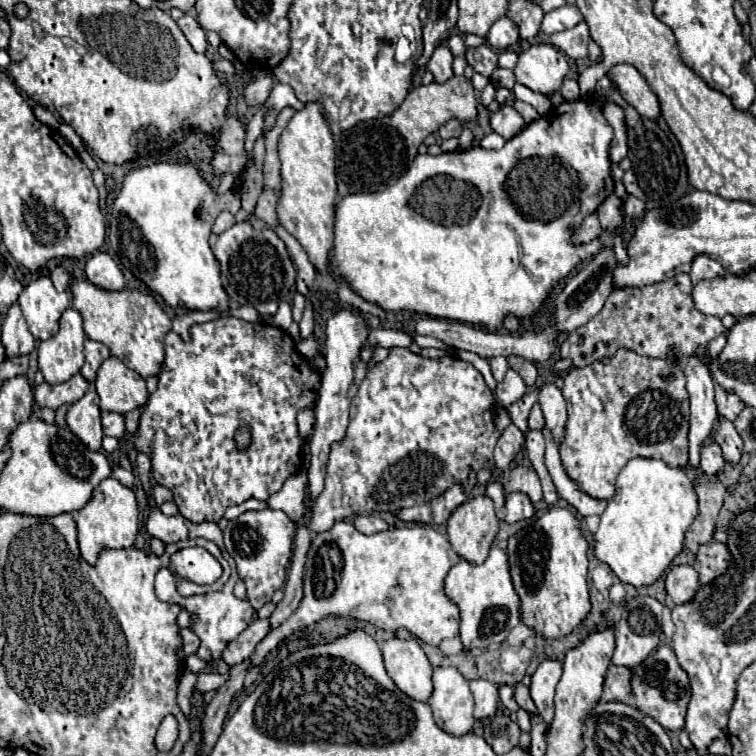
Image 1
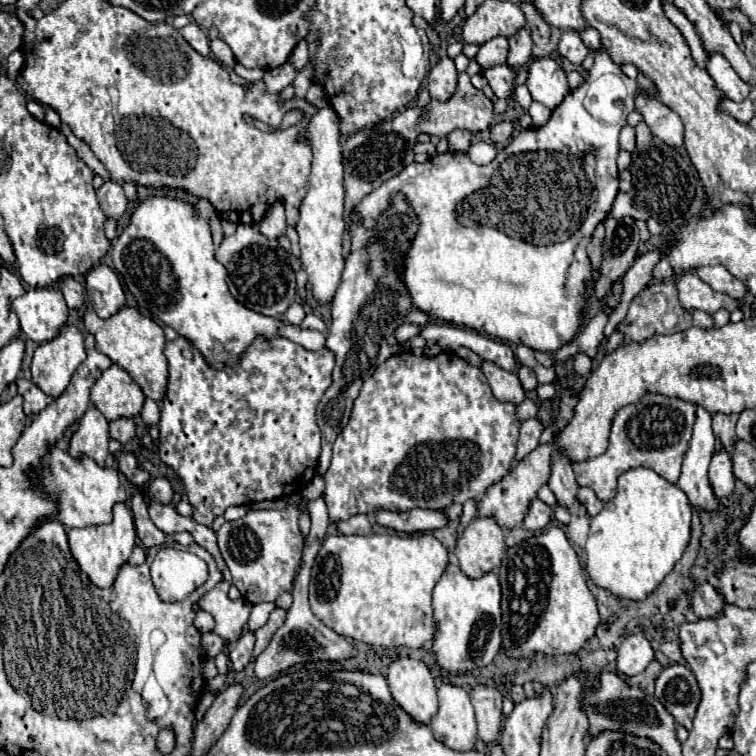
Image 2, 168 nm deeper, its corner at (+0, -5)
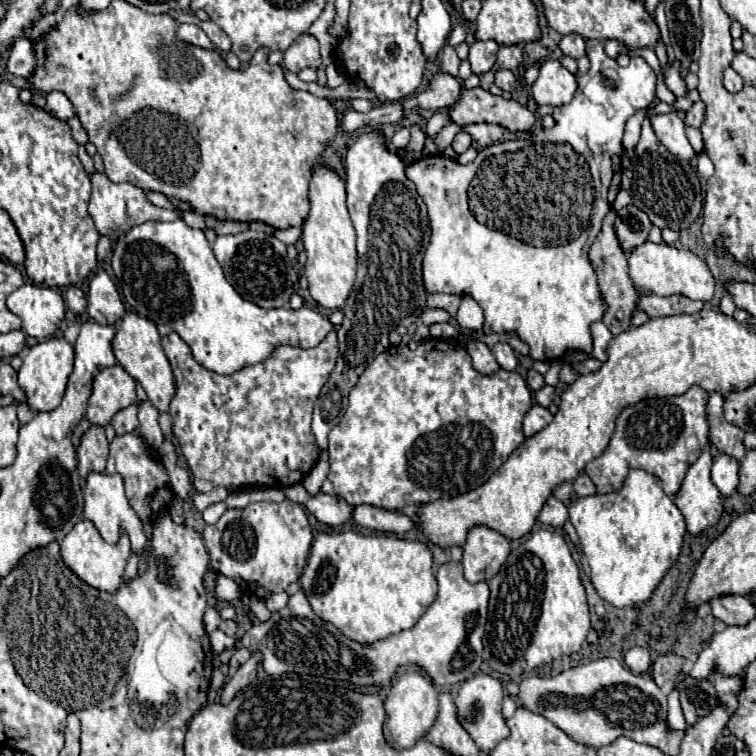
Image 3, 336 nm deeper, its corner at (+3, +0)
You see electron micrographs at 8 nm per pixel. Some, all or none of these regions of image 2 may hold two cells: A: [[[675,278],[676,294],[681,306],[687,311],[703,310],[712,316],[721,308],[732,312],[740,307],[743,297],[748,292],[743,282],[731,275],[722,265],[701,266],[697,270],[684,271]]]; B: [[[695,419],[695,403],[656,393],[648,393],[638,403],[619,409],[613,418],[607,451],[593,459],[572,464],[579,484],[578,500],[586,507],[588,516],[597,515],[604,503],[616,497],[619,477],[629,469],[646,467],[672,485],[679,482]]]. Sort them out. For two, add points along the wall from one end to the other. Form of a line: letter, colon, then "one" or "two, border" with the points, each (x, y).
A: two, border (696, 270), (695, 272), (715, 290), (723, 292), (740, 303)
B: two, border (579, 486), (588, 486), (604, 502)

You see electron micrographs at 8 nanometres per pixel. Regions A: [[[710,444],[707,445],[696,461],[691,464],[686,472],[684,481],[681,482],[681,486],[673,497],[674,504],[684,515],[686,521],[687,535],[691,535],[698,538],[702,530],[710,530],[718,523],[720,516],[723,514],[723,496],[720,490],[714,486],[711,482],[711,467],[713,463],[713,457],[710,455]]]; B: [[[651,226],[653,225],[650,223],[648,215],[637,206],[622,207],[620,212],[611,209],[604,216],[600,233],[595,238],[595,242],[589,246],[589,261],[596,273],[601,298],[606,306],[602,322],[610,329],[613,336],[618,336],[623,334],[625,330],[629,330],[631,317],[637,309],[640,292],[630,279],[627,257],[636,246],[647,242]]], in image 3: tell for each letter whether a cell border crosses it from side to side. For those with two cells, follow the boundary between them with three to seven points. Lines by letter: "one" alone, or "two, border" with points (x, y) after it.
A: one
B: two, border (617, 212), (613, 220), (613, 230), (619, 247), (627, 254)

